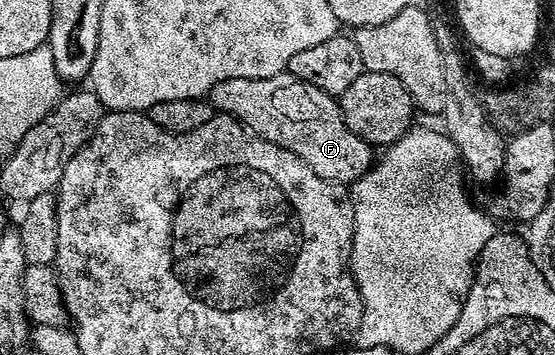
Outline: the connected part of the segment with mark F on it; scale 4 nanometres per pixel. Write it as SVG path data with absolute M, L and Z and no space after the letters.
M286 73L260 79L233 77L218 83L209 92L209 101L216 112L233 116L254 135L273 141L273 145L281 145L301 157L317 177L350 185L371 168L372 144L357 137L357 133L345 125L339 99L317 89L317 85L309 85Z

